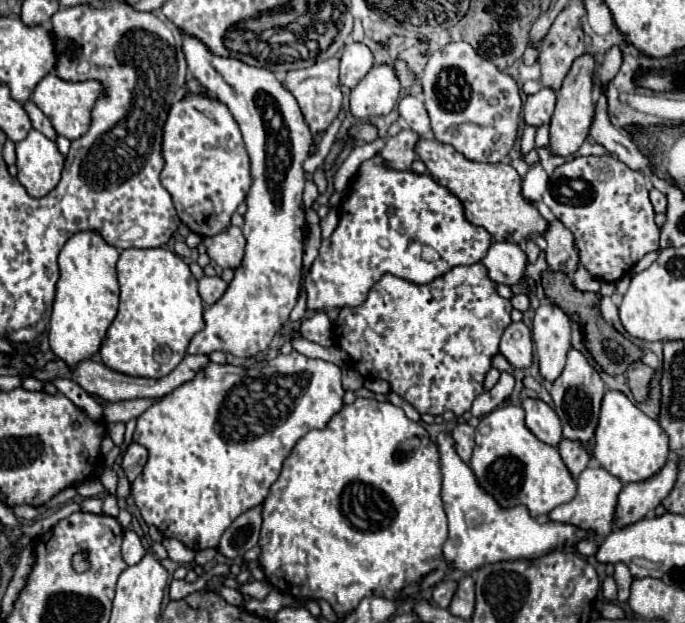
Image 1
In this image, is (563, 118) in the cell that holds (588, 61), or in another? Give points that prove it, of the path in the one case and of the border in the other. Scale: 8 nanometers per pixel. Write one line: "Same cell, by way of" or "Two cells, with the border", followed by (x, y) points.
Same cell, by way of (575, 90)

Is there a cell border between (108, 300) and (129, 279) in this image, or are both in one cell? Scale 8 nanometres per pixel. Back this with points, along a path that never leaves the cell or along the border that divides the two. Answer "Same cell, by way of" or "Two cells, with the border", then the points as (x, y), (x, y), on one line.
Two cells, with the border (96, 357), (100, 350), (100, 345), (106, 336), (106, 331), (116, 318), (119, 309), (119, 283), (116, 271), (119, 252)

